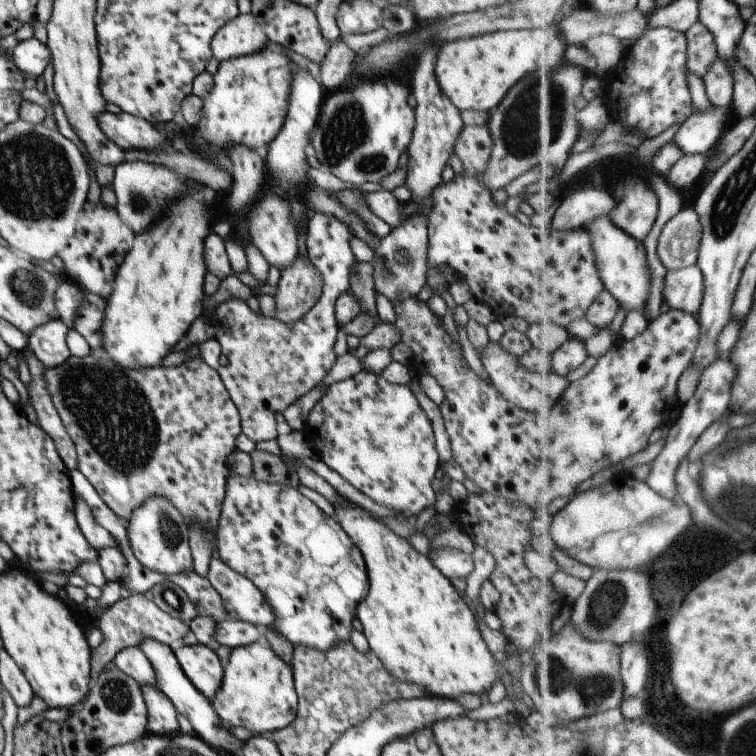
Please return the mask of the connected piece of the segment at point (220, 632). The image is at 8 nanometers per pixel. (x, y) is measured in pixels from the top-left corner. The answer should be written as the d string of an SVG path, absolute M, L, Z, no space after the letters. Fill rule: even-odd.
M228 620L216 626L215 639L220 645L226 644L234 648L263 641L261 628L249 622Z

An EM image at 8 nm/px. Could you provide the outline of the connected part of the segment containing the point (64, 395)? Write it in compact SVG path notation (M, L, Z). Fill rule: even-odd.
M104 351L102 356L85 357L70 355L63 363L54 368L45 368L45 383L48 394L60 415L68 436L74 441L78 466L86 480L92 484L94 490L103 498L103 501L114 511L115 515L122 516L129 520L132 511L147 501L152 495L160 495L167 498L182 513L188 526L192 521L197 525L204 525L217 533L217 524L220 518L221 506L225 497L225 486L228 475L232 472L227 463L228 457L236 450L236 437L241 433L241 418L234 402L230 398L225 384L222 382L217 370L210 368L201 358L184 362L176 367L162 367L160 365L144 369L127 369L121 367L111 359L111 356Z

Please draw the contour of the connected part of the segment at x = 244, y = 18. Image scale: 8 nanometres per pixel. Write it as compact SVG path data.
M240 13L236 18L227 22L211 40L213 58L218 62L227 61L231 58L243 57L255 53L267 45L269 38L264 34L259 22L256 22L252 13Z

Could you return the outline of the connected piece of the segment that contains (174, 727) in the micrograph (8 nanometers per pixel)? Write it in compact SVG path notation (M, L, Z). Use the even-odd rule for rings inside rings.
M141 685L141 690L147 708L148 733L167 737L178 734L178 712L168 696L154 685Z

